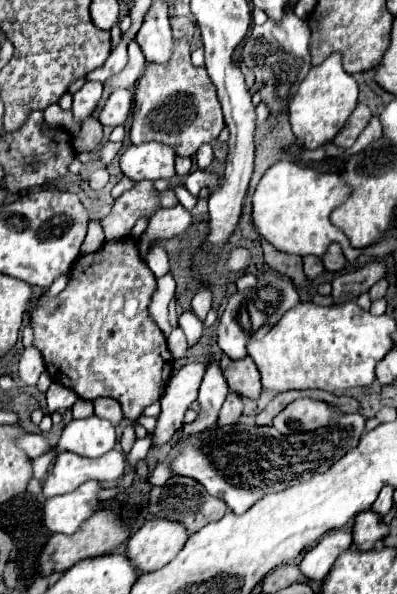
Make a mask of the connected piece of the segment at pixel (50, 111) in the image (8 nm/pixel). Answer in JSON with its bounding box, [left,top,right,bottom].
[44,104,81,136]

